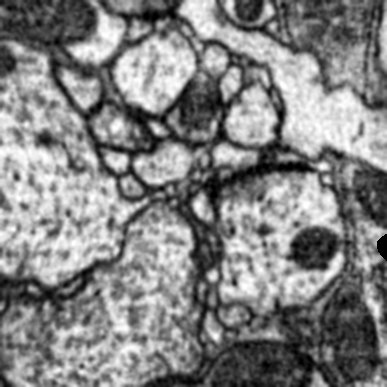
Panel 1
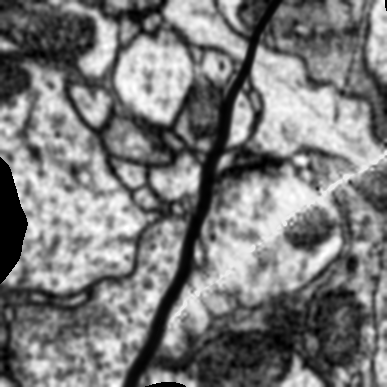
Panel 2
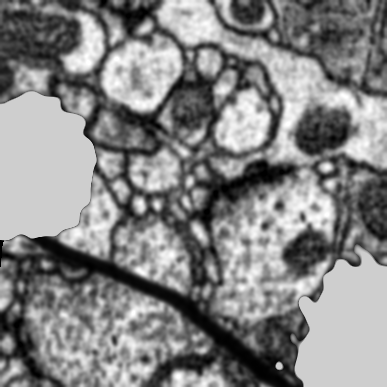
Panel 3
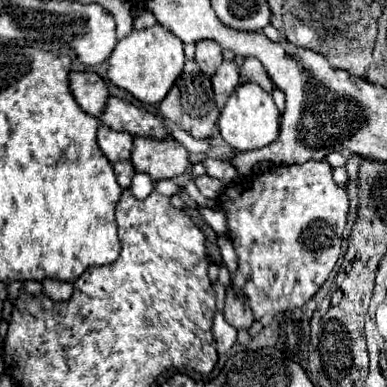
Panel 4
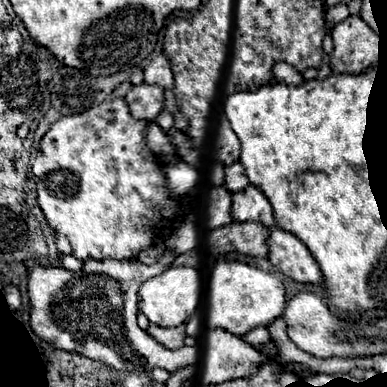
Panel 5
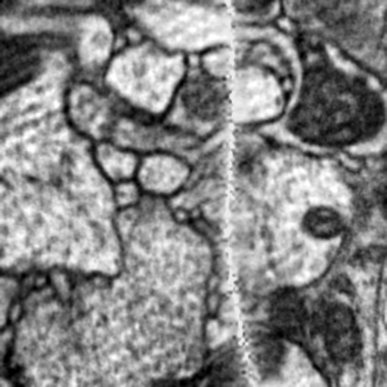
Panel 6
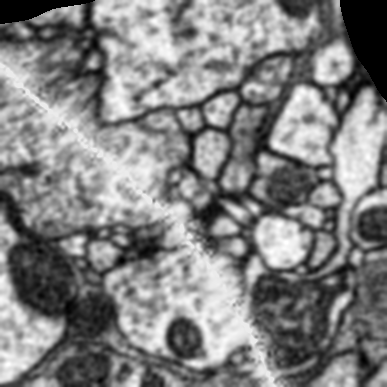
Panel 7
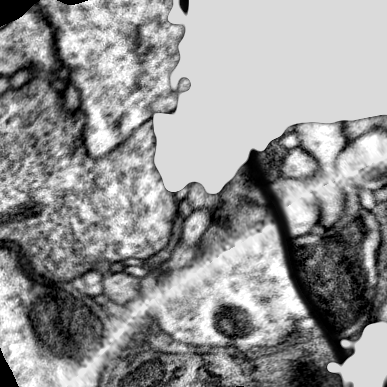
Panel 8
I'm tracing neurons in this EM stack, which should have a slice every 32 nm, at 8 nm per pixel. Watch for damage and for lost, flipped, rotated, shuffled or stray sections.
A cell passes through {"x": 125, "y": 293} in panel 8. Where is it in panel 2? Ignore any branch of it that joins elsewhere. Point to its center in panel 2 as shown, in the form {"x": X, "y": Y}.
{"x": 218, "y": 305}

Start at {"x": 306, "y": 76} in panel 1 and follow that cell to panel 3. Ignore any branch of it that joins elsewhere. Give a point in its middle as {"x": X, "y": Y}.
{"x": 319, "y": 119}

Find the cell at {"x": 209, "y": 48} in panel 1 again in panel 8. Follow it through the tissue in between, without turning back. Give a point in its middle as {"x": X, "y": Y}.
{"x": 300, "y": 164}

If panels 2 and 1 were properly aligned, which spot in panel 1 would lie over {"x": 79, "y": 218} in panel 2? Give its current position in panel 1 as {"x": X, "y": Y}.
{"x": 76, "y": 203}

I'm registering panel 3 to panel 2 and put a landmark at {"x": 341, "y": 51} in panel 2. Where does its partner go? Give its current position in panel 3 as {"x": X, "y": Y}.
{"x": 356, "y": 49}

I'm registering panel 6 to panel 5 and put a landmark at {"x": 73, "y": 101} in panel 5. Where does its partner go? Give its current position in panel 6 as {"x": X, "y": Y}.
{"x": 291, "y": 303}

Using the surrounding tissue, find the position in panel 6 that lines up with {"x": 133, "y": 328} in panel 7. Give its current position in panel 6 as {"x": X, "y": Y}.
{"x": 308, "y": 270}

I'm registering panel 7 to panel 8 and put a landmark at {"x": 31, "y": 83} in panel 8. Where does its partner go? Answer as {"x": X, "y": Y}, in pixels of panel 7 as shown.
{"x": 58, "y": 39}

